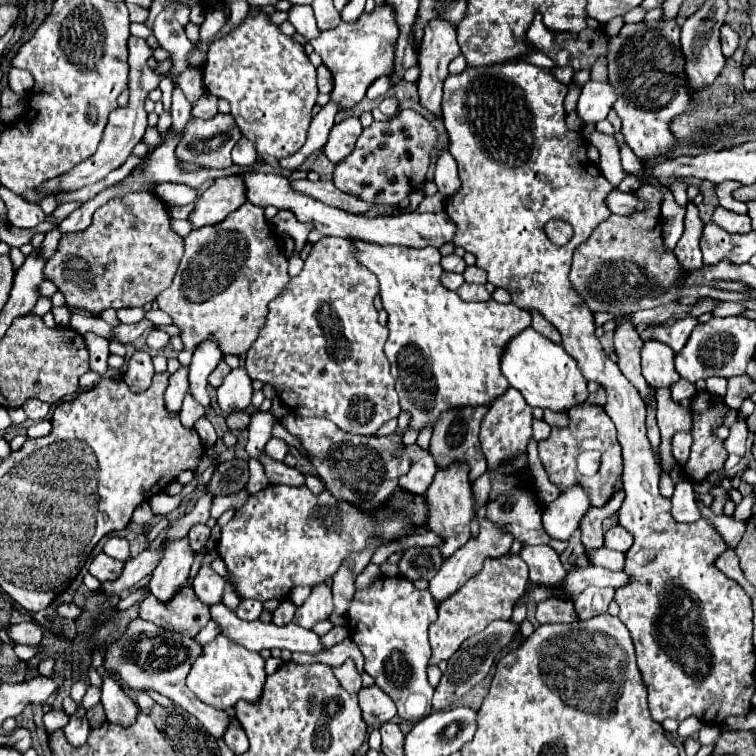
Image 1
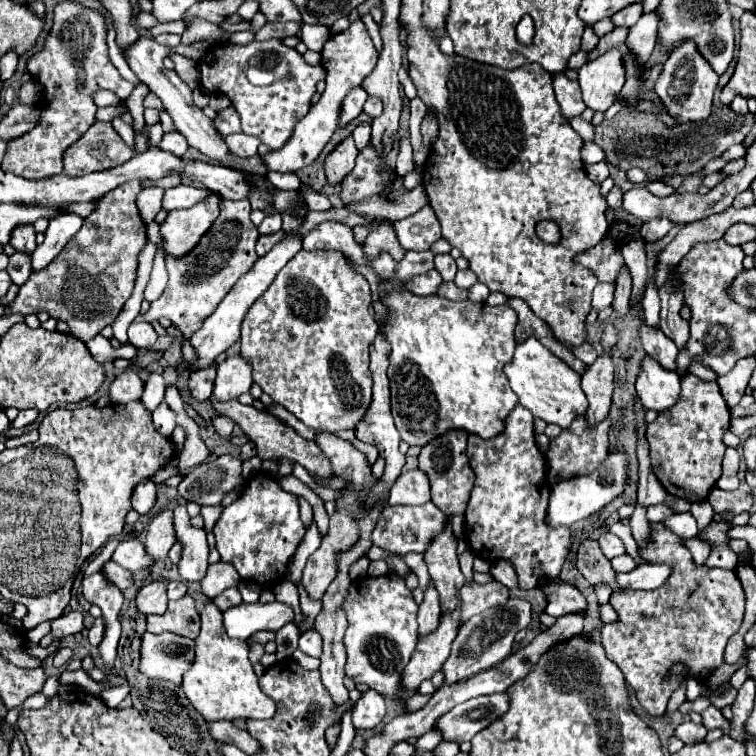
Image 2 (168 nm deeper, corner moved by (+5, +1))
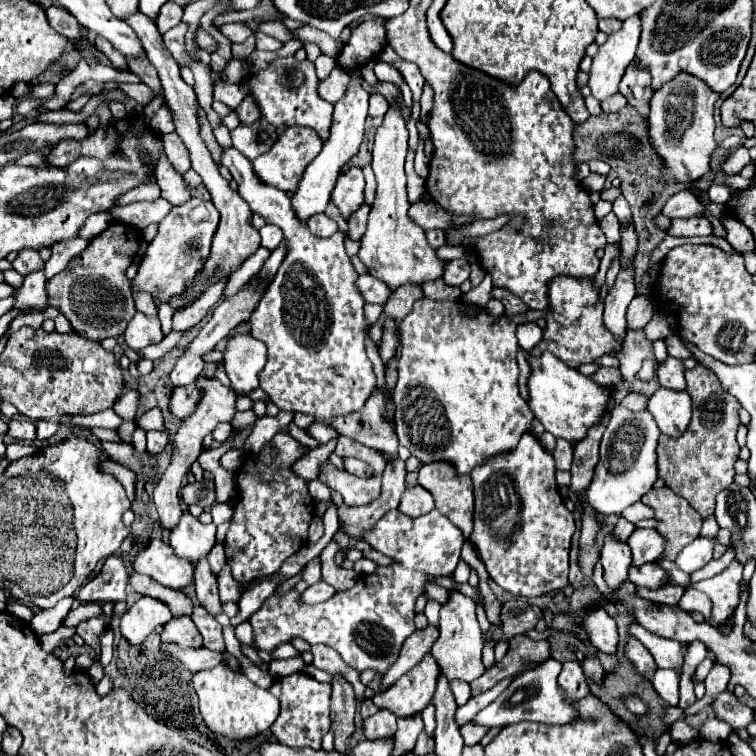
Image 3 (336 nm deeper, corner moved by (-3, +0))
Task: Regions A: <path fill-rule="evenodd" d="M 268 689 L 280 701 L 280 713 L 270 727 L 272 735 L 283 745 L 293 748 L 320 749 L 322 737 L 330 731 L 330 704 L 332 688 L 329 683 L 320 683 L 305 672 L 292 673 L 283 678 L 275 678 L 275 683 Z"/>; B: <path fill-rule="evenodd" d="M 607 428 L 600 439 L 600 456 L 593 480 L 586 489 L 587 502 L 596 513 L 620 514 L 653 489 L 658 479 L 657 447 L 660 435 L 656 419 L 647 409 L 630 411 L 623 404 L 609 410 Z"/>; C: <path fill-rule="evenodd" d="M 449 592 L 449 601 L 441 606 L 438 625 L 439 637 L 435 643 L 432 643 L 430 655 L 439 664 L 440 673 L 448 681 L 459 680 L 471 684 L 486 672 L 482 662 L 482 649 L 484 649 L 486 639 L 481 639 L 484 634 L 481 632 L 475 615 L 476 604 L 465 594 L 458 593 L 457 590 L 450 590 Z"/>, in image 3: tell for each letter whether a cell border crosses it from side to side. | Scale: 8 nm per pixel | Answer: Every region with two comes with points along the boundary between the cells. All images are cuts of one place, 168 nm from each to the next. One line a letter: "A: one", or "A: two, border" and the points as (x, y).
A: one
B: one
C: one

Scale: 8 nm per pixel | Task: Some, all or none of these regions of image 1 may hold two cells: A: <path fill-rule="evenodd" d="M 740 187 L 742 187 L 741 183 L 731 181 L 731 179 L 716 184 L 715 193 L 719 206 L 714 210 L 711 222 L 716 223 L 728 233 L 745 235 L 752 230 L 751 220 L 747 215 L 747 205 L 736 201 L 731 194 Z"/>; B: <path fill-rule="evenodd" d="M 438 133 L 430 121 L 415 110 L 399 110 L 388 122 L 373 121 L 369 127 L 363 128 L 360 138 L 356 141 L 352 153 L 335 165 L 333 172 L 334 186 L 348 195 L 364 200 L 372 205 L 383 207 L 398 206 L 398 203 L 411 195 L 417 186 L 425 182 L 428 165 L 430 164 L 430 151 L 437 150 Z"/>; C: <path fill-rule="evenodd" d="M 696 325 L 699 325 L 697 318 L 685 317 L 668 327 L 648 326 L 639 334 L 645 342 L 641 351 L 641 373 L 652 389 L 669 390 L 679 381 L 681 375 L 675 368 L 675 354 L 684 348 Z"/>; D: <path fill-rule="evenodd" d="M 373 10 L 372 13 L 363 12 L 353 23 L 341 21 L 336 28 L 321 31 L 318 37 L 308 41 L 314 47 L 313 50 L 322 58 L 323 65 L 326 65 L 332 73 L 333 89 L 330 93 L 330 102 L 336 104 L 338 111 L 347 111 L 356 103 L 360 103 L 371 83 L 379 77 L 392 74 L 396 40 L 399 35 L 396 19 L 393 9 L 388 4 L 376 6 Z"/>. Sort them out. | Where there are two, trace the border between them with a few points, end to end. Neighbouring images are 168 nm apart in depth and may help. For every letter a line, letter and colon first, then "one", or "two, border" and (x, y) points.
A: two, border (719, 206), (733, 211), (746, 215)
B: one
C: two, border (645, 342), (647, 340), (659, 340), (664, 342), (675, 353)
D: one

